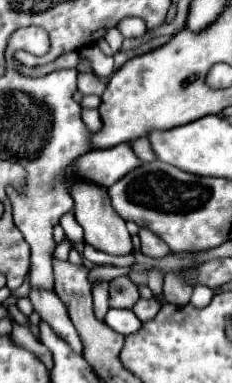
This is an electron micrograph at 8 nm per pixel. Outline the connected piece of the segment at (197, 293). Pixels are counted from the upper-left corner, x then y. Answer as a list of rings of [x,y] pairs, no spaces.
[[[197,285],[197,287],[193,289],[193,295],[191,295],[191,301],[189,301],[189,303],[191,303],[193,307],[205,307],[207,303],[211,303],[213,295],[215,295],[215,293],[209,291],[207,287],[199,287],[199,285]]]

